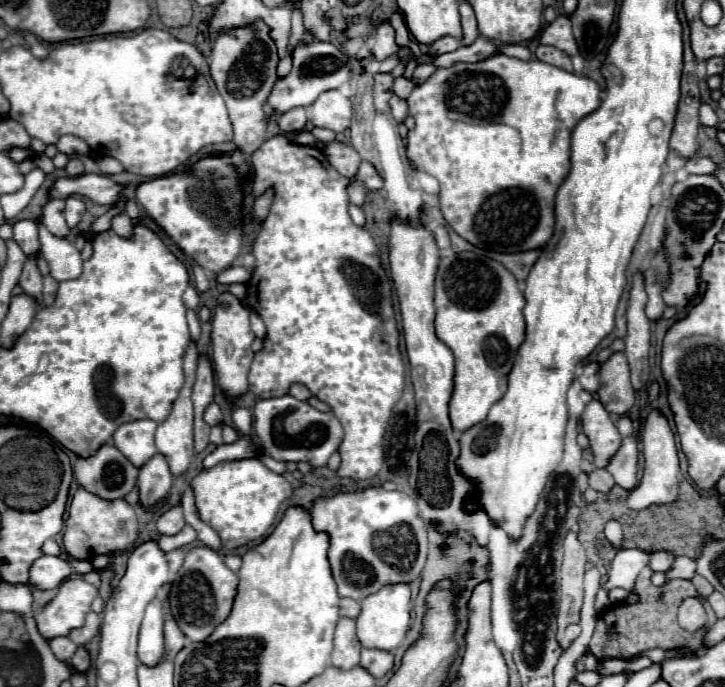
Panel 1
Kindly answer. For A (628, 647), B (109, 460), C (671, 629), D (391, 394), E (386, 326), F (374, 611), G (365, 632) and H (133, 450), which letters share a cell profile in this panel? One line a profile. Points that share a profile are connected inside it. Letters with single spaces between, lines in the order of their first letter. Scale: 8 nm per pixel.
A C
B
D E
F G
H

